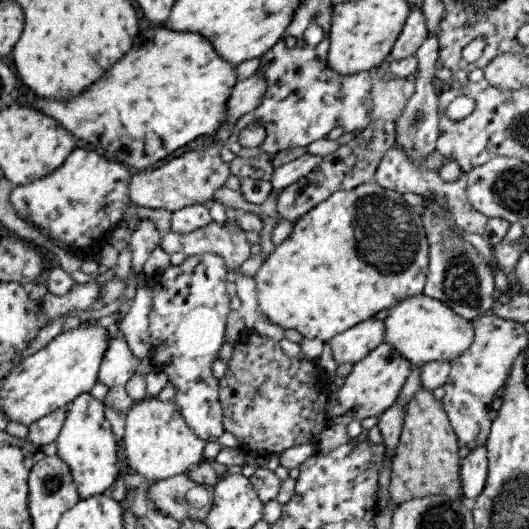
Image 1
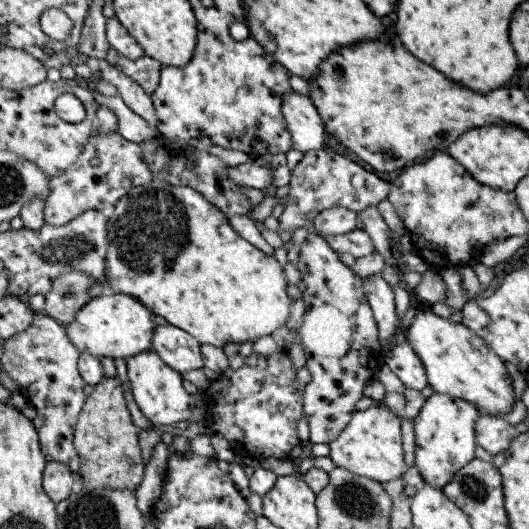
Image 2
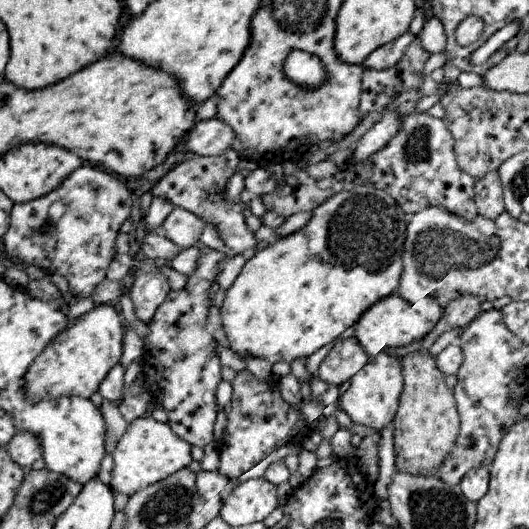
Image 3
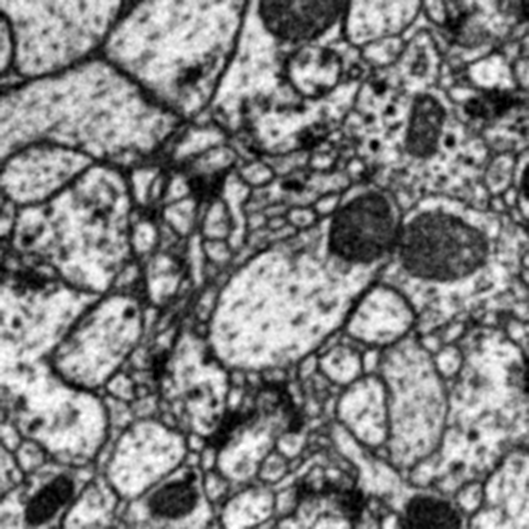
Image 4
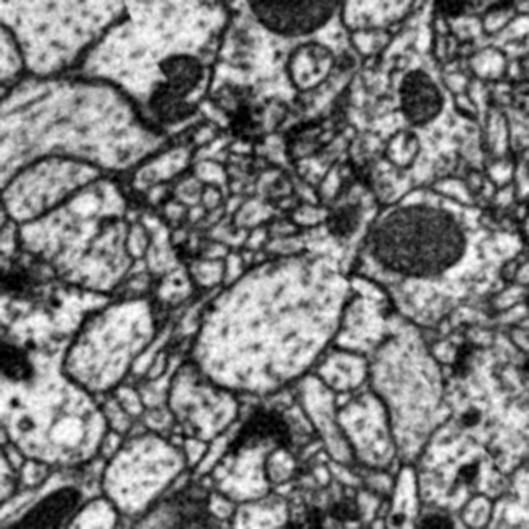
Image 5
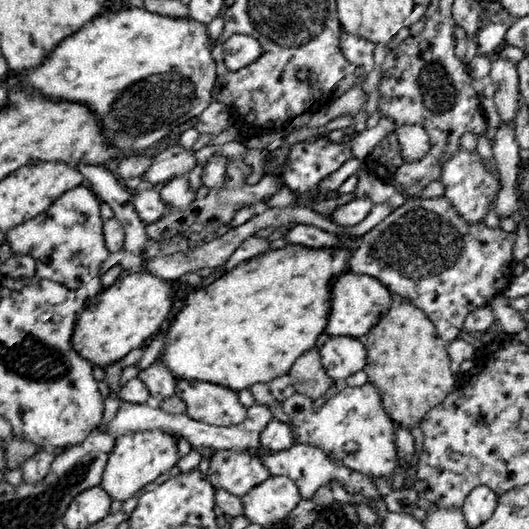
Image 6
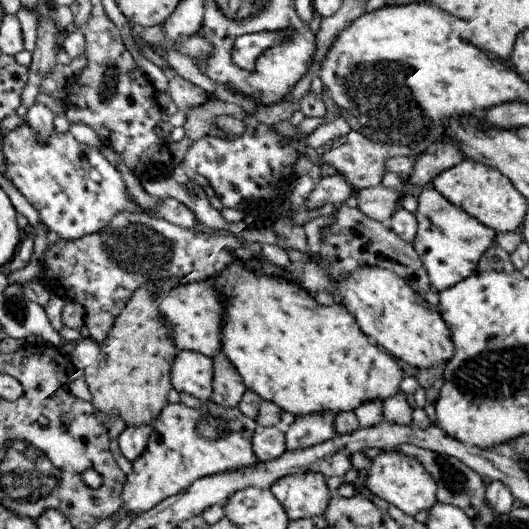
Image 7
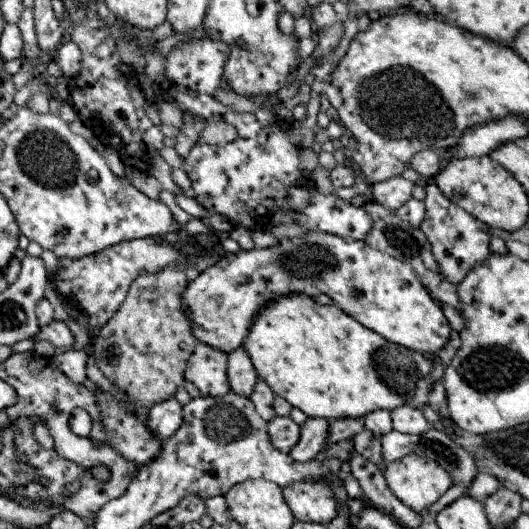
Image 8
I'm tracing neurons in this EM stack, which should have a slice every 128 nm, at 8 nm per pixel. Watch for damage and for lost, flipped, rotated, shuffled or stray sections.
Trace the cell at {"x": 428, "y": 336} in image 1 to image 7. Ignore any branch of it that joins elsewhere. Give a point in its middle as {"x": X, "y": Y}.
{"x": 191, "y": 313}

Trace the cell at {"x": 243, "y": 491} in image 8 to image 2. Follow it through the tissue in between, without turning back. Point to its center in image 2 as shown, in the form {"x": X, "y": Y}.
{"x": 290, "y": 504}

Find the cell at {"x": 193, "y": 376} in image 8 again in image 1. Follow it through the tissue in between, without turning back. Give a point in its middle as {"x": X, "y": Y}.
{"x": 353, "y": 346}

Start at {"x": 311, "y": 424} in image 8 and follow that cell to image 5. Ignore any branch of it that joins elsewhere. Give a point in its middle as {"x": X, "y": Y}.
{"x": 204, "y": 411}

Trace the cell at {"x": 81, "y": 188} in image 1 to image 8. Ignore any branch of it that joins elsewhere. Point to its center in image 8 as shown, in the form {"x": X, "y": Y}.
{"x": 455, "y": 242}

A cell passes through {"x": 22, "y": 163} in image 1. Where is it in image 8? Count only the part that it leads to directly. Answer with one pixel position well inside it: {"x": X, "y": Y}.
{"x": 476, "y": 185}

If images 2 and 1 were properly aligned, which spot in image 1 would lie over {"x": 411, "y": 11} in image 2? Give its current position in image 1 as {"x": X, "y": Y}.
{"x": 117, "y": 11}

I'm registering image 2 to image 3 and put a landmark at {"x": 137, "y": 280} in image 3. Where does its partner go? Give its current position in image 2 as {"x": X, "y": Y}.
{"x": 385, "y": 274}

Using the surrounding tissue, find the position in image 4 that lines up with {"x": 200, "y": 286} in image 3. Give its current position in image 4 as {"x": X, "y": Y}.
{"x": 206, "y": 280}

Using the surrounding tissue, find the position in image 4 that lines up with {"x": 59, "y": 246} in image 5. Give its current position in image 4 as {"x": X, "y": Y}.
{"x": 53, "y": 238}

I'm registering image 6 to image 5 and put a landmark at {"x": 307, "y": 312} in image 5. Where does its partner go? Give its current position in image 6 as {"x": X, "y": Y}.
{"x": 310, "y": 296}

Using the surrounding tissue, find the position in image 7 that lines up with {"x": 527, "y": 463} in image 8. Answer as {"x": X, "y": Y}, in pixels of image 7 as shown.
{"x": 520, "y": 469}

